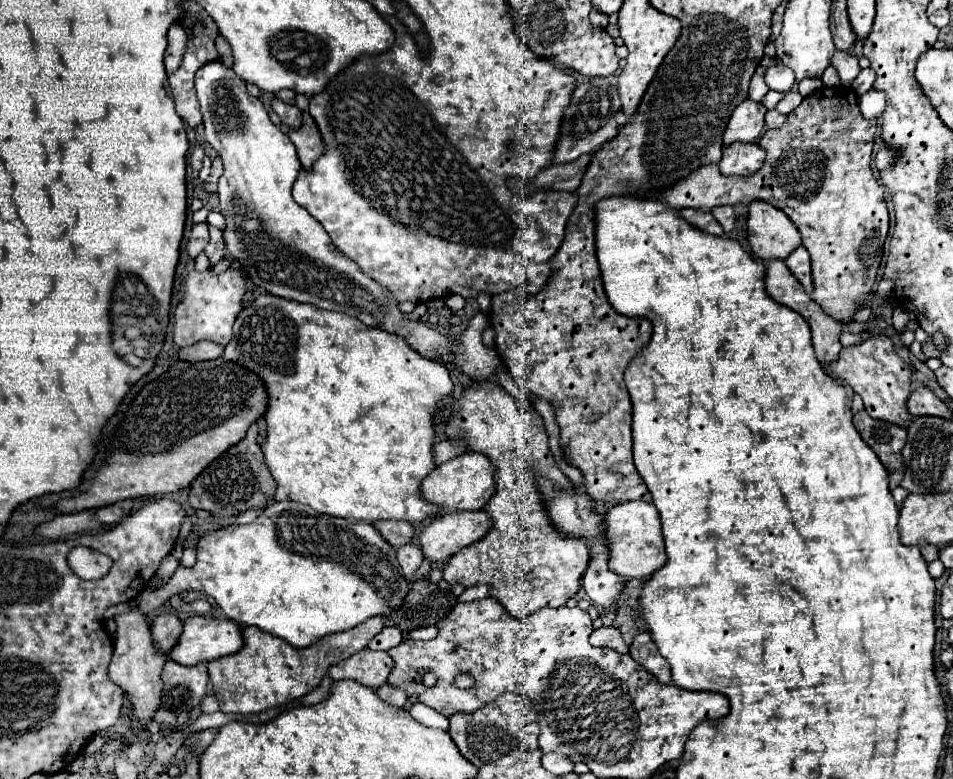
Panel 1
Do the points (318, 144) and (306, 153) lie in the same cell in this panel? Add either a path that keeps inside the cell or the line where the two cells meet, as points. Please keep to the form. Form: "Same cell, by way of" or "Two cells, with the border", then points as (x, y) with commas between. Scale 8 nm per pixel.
Same cell, by way of (314, 154)

